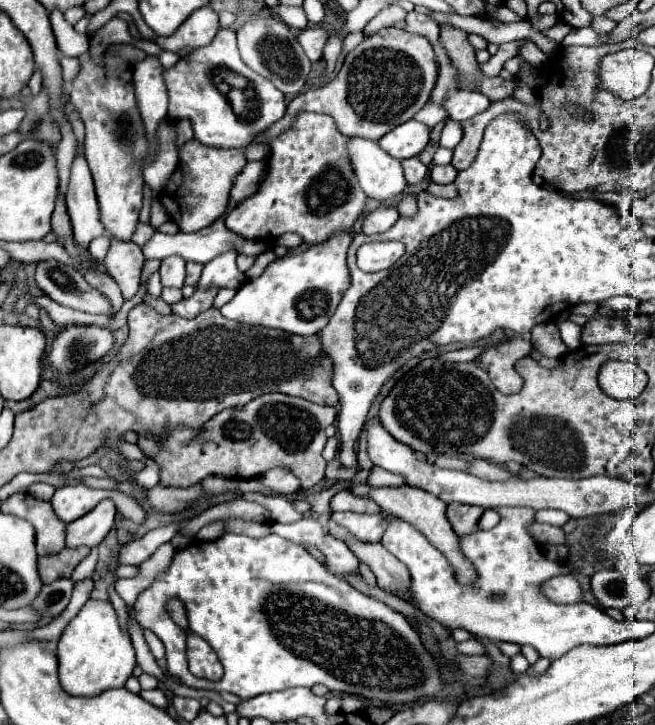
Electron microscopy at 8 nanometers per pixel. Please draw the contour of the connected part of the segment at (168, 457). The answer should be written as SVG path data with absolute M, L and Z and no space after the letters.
M263 394L241 408L229 408L199 430L179 426L159 440L161 448L153 456L159 466L163 486L189 488L205 476L219 474L235 480L259 478L267 470L289 466L301 480L303 490L313 488L325 478L327 462L321 456L327 436L325 428L335 422L337 408L319 406L287 394Z

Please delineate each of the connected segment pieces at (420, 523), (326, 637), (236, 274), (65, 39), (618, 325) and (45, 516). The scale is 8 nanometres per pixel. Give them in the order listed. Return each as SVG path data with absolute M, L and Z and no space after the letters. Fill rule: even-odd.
M365 483L355 485L351 488L351 491L359 496L365 496L375 500L383 510L389 510L391 514L395 514L397 518L409 522L411 526L415 526L417 530L421 530L421 534L449 560L449 564L453 566L455 574L457 574L457 582L463 584L463 586L469 586L477 580L477 572L475 572L475 566L471 564L471 560L465 558L465 554L461 552L459 548L459 540L457 540L457 534L453 532L447 516L445 516L445 510L447 510L447 504L443 500L439 500L437 496L429 494L429 492L423 492L419 488L413 488L413 486L395 486L395 487L378 487L371 488Z
M225 534L219 540L201 540L177 550L169 568L139 594L133 614L141 628L151 630L165 644L167 672L189 688L231 692L249 700L265 692L287 690L293 686L311 688L315 684L325 684L331 692L349 692L363 698L377 698L387 704L407 704L431 698L443 688L437 662L425 650L417 630L411 628L403 614L367 594L361 594L345 580L327 572L325 566L321 566L303 546L279 536L249 538L243 534ZM171 596L185 602L189 618L187 630L175 626L165 610ZM189 632L209 642L219 656L219 662L225 668L225 676L219 682L197 678L189 672L185 656Z
M225 252L219 254L217 258L213 258L211 262L205 264L199 286L209 288L209 286L217 286L217 288L239 288L241 282L245 280L245 274L241 274L235 266L235 258L237 252Z
M51 10L49 20L51 20L51 26L53 26L55 38L57 38L57 48L61 50L63 56L79 56L89 48L89 36L77 34L75 28L65 22L63 12Z
M589 318L581 332L581 344L609 344L623 342L625 336L625 320L603 320Z
M23 492L23 494L13 494L11 498L7 498L1 504L1 512L13 514L13 516L23 518L33 524L39 556L57 554L65 548L65 540L63 540L65 522L57 518L51 502L39 500L27 492Z

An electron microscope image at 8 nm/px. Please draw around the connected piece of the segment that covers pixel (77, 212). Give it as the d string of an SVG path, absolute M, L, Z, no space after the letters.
M75 156L71 166L71 182L65 196L67 202L67 214L73 228L75 246L81 250L89 248L89 242L93 238L99 238L105 228L101 224L99 216L99 204L95 198L93 178L87 166L87 160L83 156Z

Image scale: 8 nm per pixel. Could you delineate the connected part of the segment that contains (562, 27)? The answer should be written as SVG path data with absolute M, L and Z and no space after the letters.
M559 22L559 24L555 24L553 28L549 28L549 30L543 30L543 34L549 38L549 40L553 40L553 42L561 42L565 36L571 31L572 27L565 22Z

